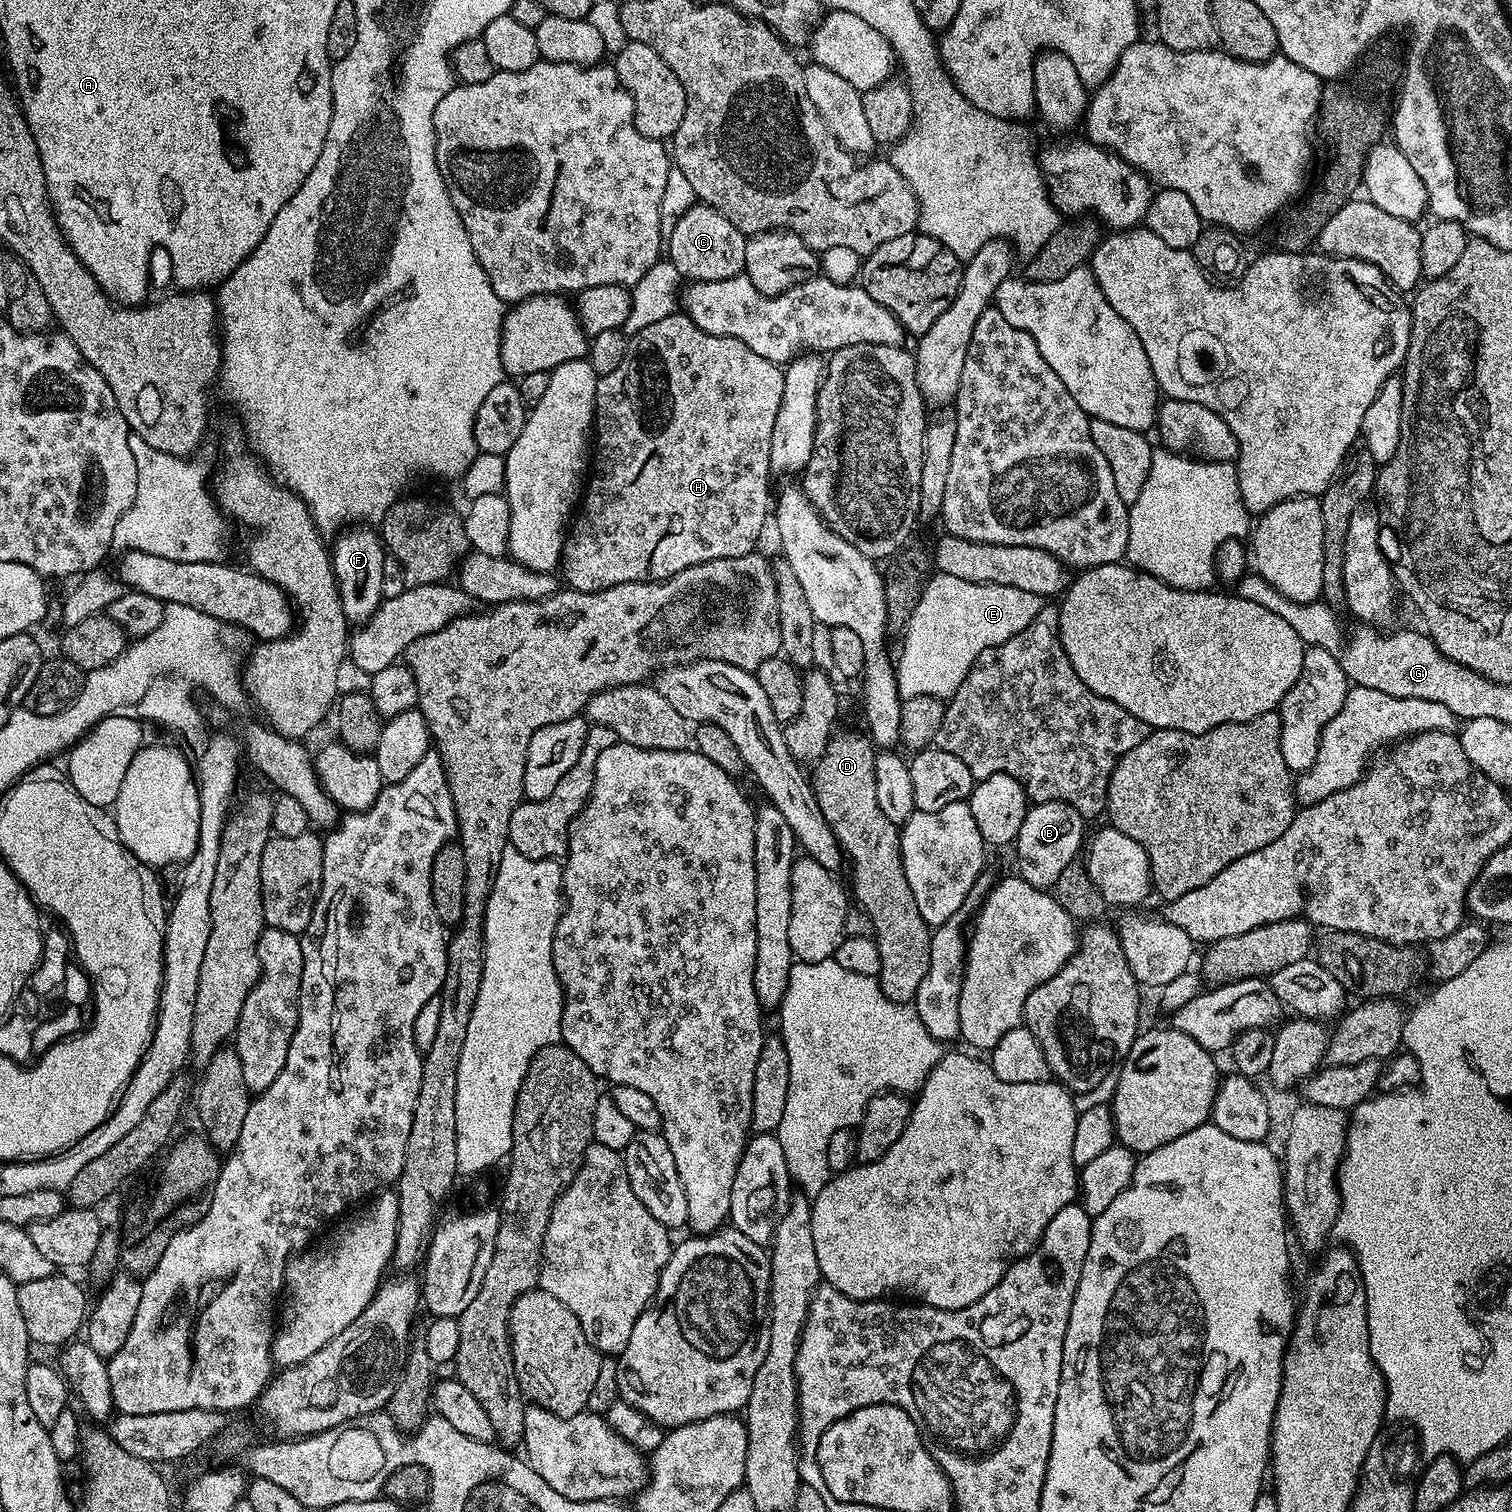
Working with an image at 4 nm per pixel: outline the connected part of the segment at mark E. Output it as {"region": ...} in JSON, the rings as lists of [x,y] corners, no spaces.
{"region":[[[941,572],[933,577],[920,589],[920,597],[903,633],[904,649],[900,656],[898,652],[895,661],[898,690],[904,700],[922,694],[951,698],[976,664],[978,654],[1026,630],[1040,615],[1042,607],[1042,597],[1030,594],[1030,590],[966,582],[966,578]]]}

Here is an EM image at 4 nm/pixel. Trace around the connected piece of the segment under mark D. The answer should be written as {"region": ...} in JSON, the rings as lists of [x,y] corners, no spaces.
{"region":[[[837,731],[829,740],[822,758],[811,769],[810,779],[818,806],[822,806],[822,814],[840,843],[843,855],[856,863],[850,896],[874,924],[878,954],[882,954],[878,977],[881,990],[886,998],[906,1004],[915,1001],[918,986],[930,967],[932,934],[918,911],[918,902],[914,902],[910,882],[906,882],[900,853],[900,828],[890,822],[878,806],[874,786],[877,749],[871,739],[860,732]]]}

